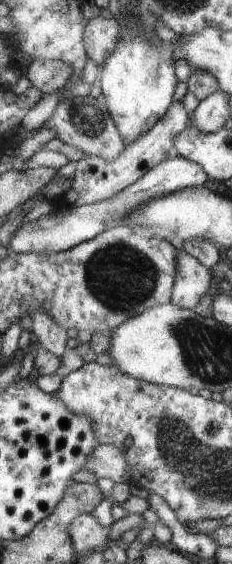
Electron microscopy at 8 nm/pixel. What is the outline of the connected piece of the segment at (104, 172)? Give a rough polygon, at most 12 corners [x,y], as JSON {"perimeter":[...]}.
{"perimeter":[[180,100],[124,153],[76,162],[51,213],[112,199],[178,155],[191,124]]}

